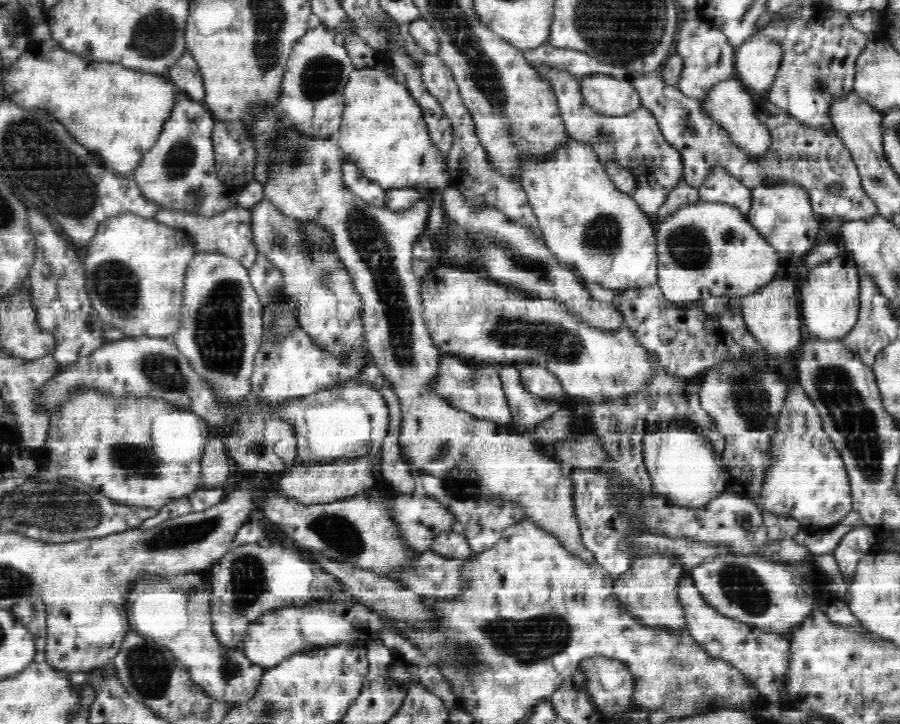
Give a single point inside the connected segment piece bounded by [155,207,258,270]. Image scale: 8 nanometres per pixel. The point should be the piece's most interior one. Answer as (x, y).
(230, 232)

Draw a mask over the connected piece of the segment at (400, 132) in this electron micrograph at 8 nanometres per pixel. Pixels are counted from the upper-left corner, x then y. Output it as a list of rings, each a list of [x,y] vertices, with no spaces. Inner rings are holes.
[[[387,66],[353,69],[343,95],[344,110],[336,143],[345,158],[356,163],[368,180],[376,181],[384,189],[450,188],[446,157],[431,140],[421,105],[406,84],[398,83],[388,73]]]

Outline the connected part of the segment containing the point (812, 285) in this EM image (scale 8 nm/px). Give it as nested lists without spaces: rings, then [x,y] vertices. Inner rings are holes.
[[[846,254],[833,257],[806,272],[798,293],[801,319],[808,334],[822,340],[842,340],[855,327],[860,308],[859,292],[858,266]]]

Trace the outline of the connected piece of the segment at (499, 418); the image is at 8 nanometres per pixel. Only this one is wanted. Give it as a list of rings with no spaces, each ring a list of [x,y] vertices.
[[[450,354],[443,355],[443,360],[441,361],[441,376],[440,384],[438,381],[435,383],[433,390],[436,390],[436,386],[440,386],[440,392],[444,392],[444,396],[448,396],[447,399],[450,401],[452,405],[458,404],[458,408],[460,410],[464,410],[464,412],[469,413],[472,417],[483,418],[483,420],[490,420],[496,423],[502,422],[506,426],[506,422],[510,422],[510,420],[515,420],[515,416],[513,416],[510,405],[507,403],[507,398],[504,395],[503,382],[498,378],[498,372],[492,368],[492,366],[486,366],[486,368],[468,368],[468,366],[464,366],[462,362],[460,362],[460,358],[456,356],[451,356]]]

